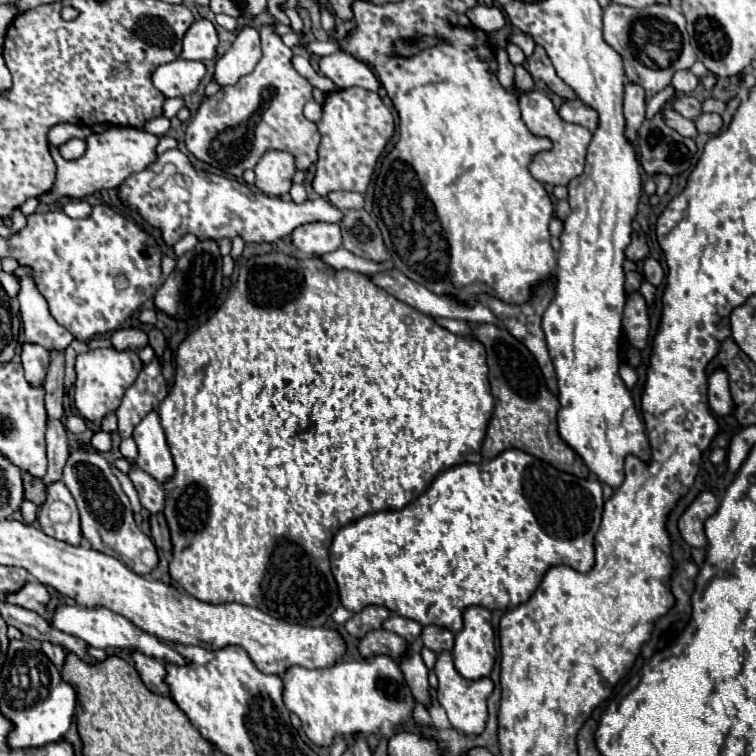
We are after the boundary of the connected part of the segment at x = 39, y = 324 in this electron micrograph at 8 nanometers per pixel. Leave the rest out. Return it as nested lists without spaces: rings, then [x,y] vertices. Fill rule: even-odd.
[[[18,267],[16,271],[20,279],[20,293],[18,293],[18,303],[20,303],[20,317],[24,325],[24,335],[28,343],[36,343],[50,349],[66,349],[74,337],[70,335],[68,329],[56,323],[56,319],[50,315],[46,299],[40,295],[36,289],[32,277],[28,275],[26,267]]]

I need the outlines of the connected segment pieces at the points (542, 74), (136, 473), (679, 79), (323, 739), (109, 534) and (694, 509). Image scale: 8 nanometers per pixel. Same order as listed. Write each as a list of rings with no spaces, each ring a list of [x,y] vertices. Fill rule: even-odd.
[[[536,45],[534,53],[532,53],[526,61],[528,61],[528,73],[530,73],[534,79],[542,79],[542,81],[548,85],[550,91],[554,91],[558,97],[562,97],[562,99],[566,99],[566,101],[576,99],[574,89],[570,89],[570,87],[556,75],[556,71],[554,71],[554,67],[552,67],[552,63],[550,63],[550,57],[546,55],[546,51],[544,51],[540,45]]]
[[[138,467],[130,469],[128,477],[130,477],[134,489],[138,491],[142,507],[146,507],[150,513],[160,513],[164,509],[164,489],[162,489],[162,485]]]
[[[684,69],[684,71],[674,73],[672,85],[676,87],[678,93],[692,93],[696,89],[696,85],[698,85],[698,79],[694,77],[694,73],[690,69]]]
[[[378,655],[372,661],[342,661],[328,669],[290,667],[282,681],[288,711],[300,717],[304,733],[320,747],[330,747],[336,735],[368,737],[378,733],[382,723],[390,723],[396,729],[412,717],[416,707],[400,665],[386,655]]]
[[[86,445],[74,449],[68,455],[62,483],[68,487],[78,505],[82,537],[90,543],[92,549],[122,561],[128,569],[132,569],[138,575],[148,575],[158,565],[158,555],[152,539],[144,535],[136,525],[130,499],[122,491],[116,475],[110,471],[108,461],[98,451]]]
[[[700,493],[692,505],[684,511],[684,515],[678,519],[678,529],[682,539],[690,545],[690,547],[698,547],[698,549],[706,549],[708,547],[708,539],[704,533],[704,521],[718,509],[718,501],[712,493]]]

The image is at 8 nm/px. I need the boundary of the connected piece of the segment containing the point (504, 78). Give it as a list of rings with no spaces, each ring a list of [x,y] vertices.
[[[504,48],[496,51],[498,63],[497,78],[500,84],[509,92],[514,91],[514,66],[508,59],[508,54]]]

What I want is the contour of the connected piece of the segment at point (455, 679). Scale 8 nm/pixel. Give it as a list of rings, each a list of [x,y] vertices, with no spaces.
[[[448,651],[440,653],[438,659],[436,659],[436,665],[434,665],[434,673],[438,677],[438,701],[440,705],[446,709],[446,715],[450,719],[450,725],[458,731],[462,731],[464,735],[472,737],[472,735],[480,735],[486,727],[486,721],[488,721],[488,697],[492,695],[494,691],[494,683],[492,679],[484,677],[484,679],[478,679],[478,681],[468,681],[464,679],[456,667],[454,667],[454,659]]]

